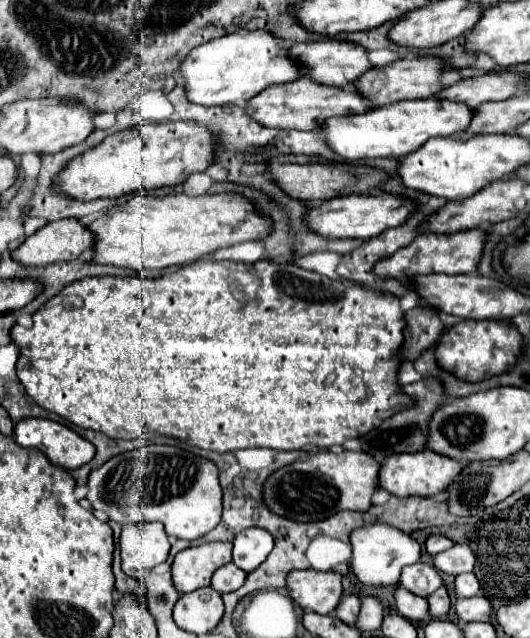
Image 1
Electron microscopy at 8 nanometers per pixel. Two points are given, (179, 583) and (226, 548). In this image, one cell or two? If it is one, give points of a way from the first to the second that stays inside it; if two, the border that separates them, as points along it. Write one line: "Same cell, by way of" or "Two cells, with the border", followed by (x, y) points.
Same cell, by way of (187, 557)

